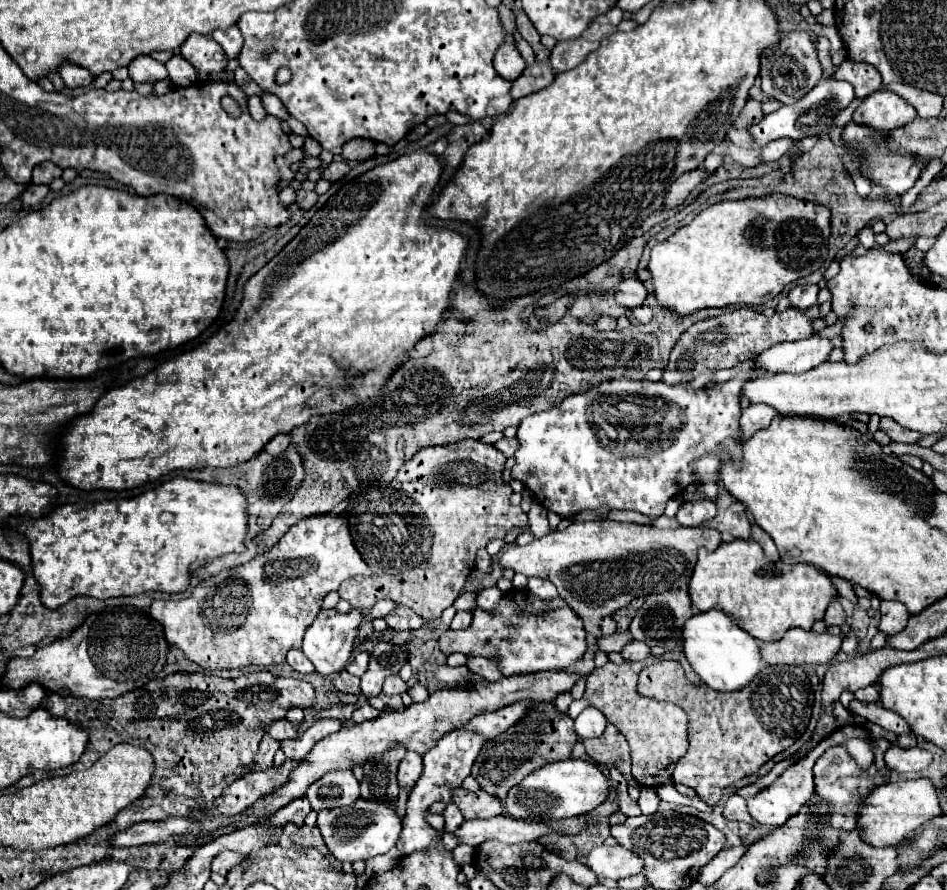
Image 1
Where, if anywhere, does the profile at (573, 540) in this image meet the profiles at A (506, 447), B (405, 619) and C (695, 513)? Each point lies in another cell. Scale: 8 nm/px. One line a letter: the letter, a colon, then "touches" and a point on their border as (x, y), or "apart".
A: apart
B: apart
C: touches (691, 526)

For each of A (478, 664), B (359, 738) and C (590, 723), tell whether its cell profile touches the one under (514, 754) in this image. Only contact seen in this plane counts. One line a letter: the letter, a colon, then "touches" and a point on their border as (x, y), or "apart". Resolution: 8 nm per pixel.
A: apart
B: touches (540, 700)
C: touches (574, 730)

